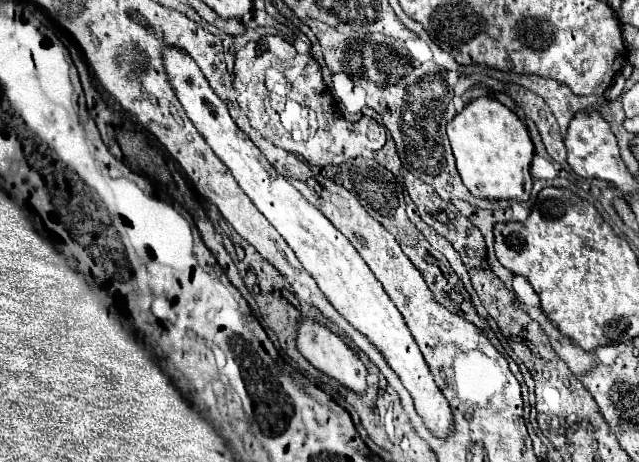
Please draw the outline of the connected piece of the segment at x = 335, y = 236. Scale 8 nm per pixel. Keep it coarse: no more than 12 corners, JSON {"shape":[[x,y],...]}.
{"shape":[[185,51],[183,109],[329,303],[383,353],[435,437],[455,423],[357,249],[265,161]]}

